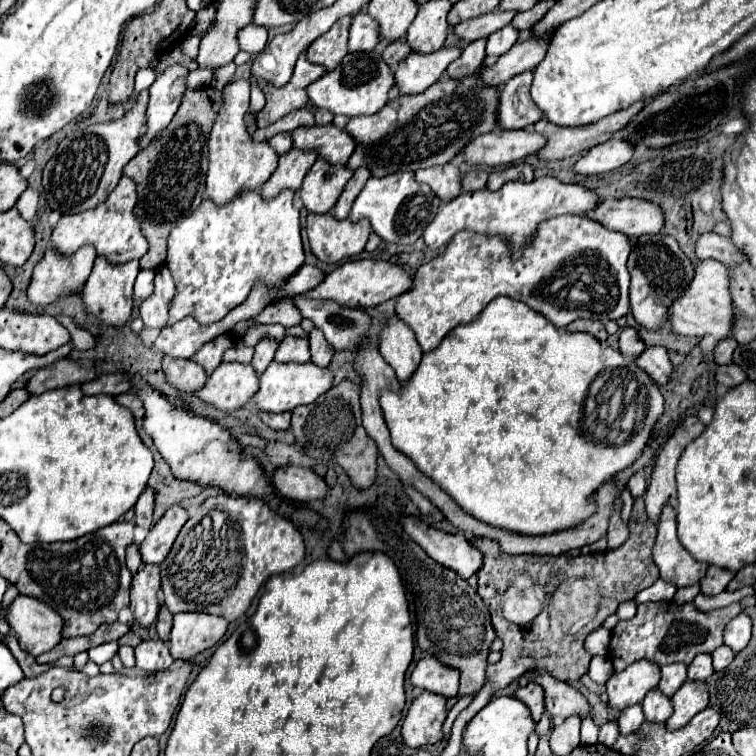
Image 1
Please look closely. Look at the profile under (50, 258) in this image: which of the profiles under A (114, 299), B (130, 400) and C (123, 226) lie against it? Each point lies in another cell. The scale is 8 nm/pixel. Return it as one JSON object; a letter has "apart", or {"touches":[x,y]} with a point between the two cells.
{"A":{"touches":[90,273]},"B":"apart","C":{"touches":[74,251]}}

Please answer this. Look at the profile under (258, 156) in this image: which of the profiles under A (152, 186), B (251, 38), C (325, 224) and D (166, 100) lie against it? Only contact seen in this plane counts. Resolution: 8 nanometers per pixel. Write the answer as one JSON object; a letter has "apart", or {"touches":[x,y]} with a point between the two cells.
{"A":{"touches":[207,143]},"B":"apart","C":"apart","D":"apart"}

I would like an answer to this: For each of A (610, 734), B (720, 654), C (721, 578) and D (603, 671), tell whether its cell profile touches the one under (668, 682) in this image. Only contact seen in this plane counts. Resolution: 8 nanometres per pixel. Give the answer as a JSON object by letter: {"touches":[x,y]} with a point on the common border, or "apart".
{"A":"apart","B":"apart","C":"apart","D":"apart"}

